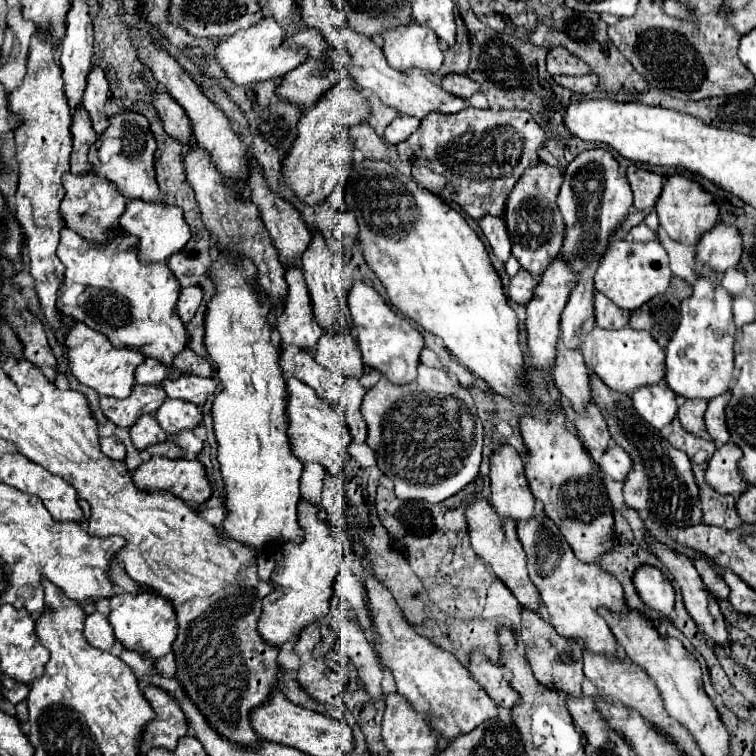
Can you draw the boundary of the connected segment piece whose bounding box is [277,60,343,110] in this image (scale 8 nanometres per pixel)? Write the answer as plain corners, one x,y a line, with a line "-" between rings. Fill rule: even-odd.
307,60
283,76
277,92
281,98
301,104
301,108
307,110
307,106
315,104
341,76
343,72
335,68
331,72
323,72
323,68
319,68
319,60

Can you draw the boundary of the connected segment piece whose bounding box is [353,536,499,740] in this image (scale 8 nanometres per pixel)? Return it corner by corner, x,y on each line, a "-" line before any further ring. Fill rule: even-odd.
355,536
353,554
359,558
363,568
363,588
367,598
367,610
373,622
371,632
375,632
377,652
383,666
391,670
397,682
397,692
403,694
415,710
431,712
431,724
445,740
454,740
461,734
471,732
481,722
495,718
499,714
495,702
471,678
469,670
451,652
417,634
415,628
411,628
411,624
405,620
389,588
373,574
373,564
365,558
367,548
359,536

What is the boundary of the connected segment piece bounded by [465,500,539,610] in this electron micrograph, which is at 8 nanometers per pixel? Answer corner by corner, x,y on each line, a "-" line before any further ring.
475,500
475,504
471,504
465,510
465,518
467,518
471,546
473,546
475,554
479,558
483,558
485,562
489,562
495,576
499,580
503,580
503,584
513,592
513,596
519,600
521,606
531,608
531,610
539,608
539,594
527,576
525,552
523,552
523,546
515,532
515,526
517,526
515,520
503,520
503,516
495,516
495,510
491,508
489,500

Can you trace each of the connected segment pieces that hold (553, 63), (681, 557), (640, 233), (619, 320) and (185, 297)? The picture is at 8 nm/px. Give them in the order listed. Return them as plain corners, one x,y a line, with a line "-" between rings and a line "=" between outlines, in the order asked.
557,46
551,48
547,54
547,72
549,74
571,74
571,76
583,76
587,72
591,72
591,68
579,60
577,56
573,56
571,52
567,52
565,48
=
647,538
647,544
649,544
651,552
653,552
661,562
663,562
663,566
673,574
673,578
675,578
677,584
681,586
685,608
687,608
689,616
695,620
695,624
697,624
697,626
699,626
707,636
711,636
717,644
721,644
721,646
729,646
729,634
727,634
727,626
725,626
723,614
721,614
721,610
719,610
717,598
713,598
713,596
707,592
707,588
705,588
701,576
697,574
693,562
691,562
685,554
677,554
677,552
673,552
671,548
667,548
665,544
661,544
661,542
657,542
657,540
=
639,224
625,236
625,240
629,240
629,242
651,242
651,240
657,240
657,236
647,224
=
595,292
595,318
597,318
597,326
605,328
605,330
615,330
615,328
625,328
629,326
629,312
627,310
619,310
619,306
615,306
607,296
=
189,286
189,288
181,290
179,302
177,302
177,314
185,324
189,324
193,320
197,308
201,306
201,300
203,300
203,292
199,286

